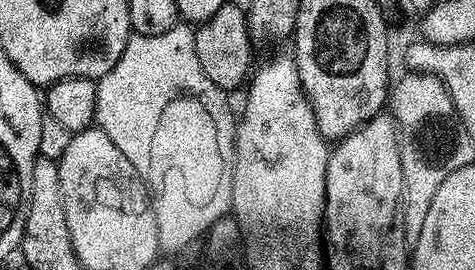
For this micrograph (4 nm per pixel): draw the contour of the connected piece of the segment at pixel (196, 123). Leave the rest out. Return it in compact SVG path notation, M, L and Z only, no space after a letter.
M185 22L179 23L168 33L156 33L155 35L136 35L131 34L128 45L120 57L120 61L108 73L104 73L102 79L97 80L98 92L96 93L96 113L94 121L98 130L104 132L132 161L132 165L140 173L140 177L146 182L146 189L150 193L150 198L154 204L154 216L156 217L156 233L158 234L158 245L163 252L174 251L178 253L187 246L186 238L189 235L205 236L210 226L220 218L223 218L232 207L232 173L234 172L234 129L236 126L235 112L230 112L230 103L227 92L221 87L217 87L208 73L200 65L200 57L196 57L196 41L194 40L194 31L191 30Z

